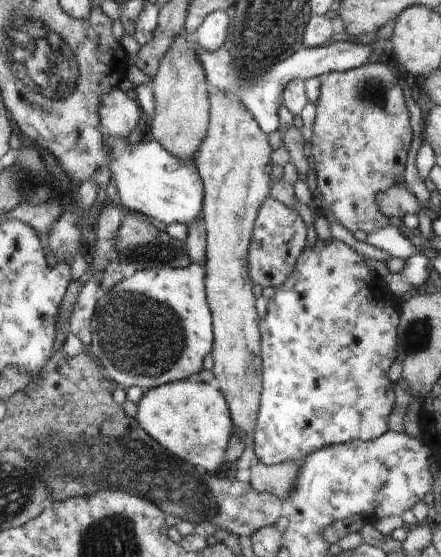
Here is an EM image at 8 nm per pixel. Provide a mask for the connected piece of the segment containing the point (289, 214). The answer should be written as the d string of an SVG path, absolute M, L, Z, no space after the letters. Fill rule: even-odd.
M272 196L259 207L247 255L250 279L260 287L280 287L294 269L298 256L306 248L306 230L300 214Z

